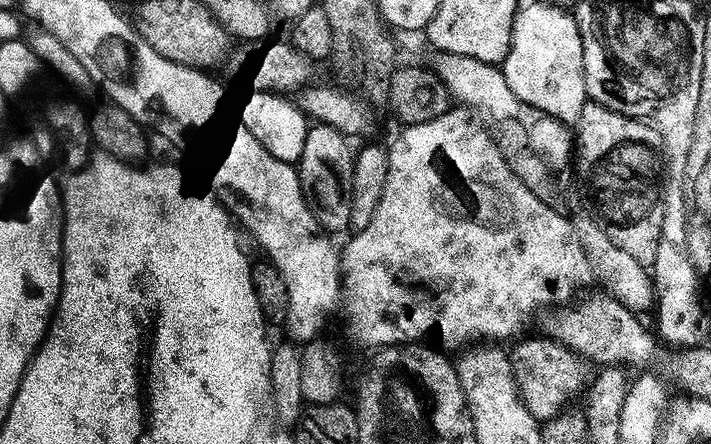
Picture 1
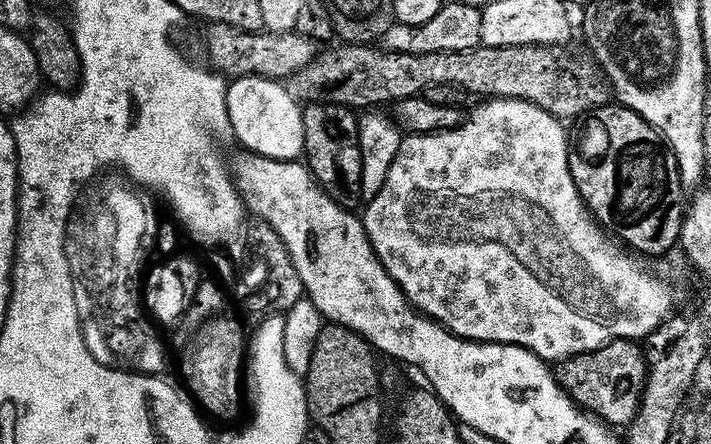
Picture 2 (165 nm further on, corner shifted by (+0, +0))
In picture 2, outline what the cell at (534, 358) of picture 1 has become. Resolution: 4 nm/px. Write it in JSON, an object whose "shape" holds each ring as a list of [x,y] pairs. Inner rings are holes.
{"shape":[[[611,340],[598,350],[572,356],[569,360],[559,361],[554,372],[557,382],[572,397],[580,409],[590,412],[609,426],[627,426],[640,412],[640,400],[643,397],[644,382],[648,379],[648,362],[644,359],[643,347],[634,340]]]}

